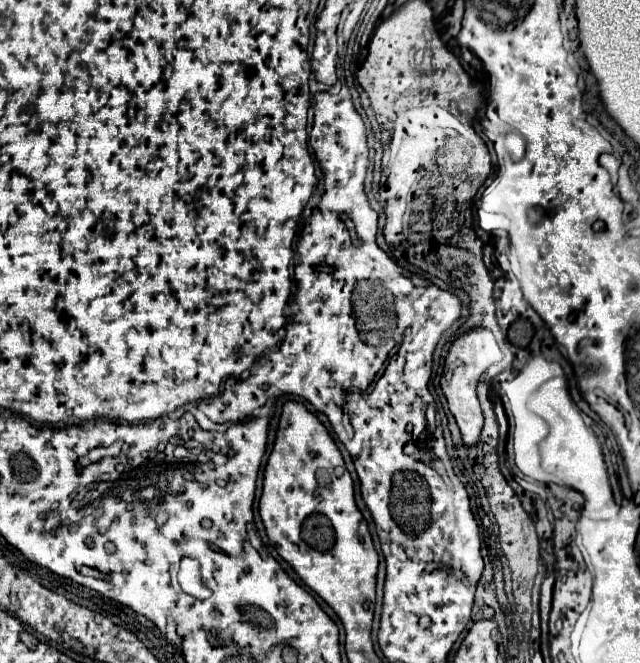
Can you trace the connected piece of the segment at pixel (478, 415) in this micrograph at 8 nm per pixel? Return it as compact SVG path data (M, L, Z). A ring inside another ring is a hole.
M474 329L470 333L464 333L462 337L458 337L446 357L446 365L444 365L444 375L440 379L440 387L448 399L448 407L450 413L454 415L460 431L462 431L462 441L466 447L474 447L474 443L480 439L480 431L484 425L484 415L482 415L482 407L478 403L478 395L476 395L476 385L478 379L482 377L482 373L494 365L502 361L502 351L494 339L494 335L488 329Z

